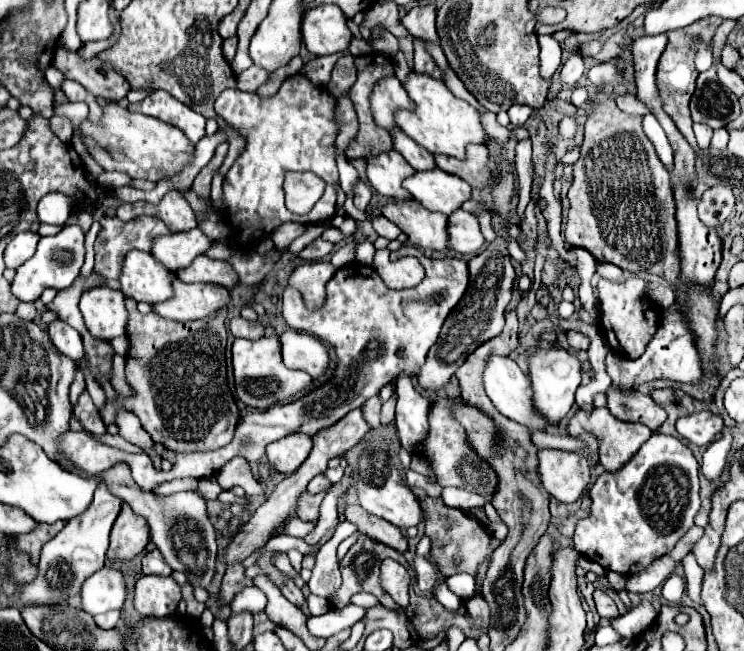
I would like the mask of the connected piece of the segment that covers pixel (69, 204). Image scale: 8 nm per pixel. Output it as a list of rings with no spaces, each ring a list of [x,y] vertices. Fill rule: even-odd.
[[[52,192],[52,194],[44,196],[38,202],[38,218],[40,218],[42,224],[64,226],[64,222],[68,220],[74,204],[76,204],[76,200],[72,200],[72,196],[66,196],[66,194],[60,194],[60,192]]]

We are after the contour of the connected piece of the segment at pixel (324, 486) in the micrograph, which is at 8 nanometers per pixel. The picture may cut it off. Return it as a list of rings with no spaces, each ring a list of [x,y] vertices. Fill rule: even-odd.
[[[324,474],[314,476],[314,478],[310,480],[310,484],[308,484],[308,492],[312,492],[312,494],[324,492],[324,490],[328,490],[328,488],[330,488],[330,480],[328,480]]]

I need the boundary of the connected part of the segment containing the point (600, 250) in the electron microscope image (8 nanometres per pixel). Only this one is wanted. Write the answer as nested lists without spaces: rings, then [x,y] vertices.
[[[598,92],[592,102],[592,112],[586,120],[586,134],[584,134],[580,158],[574,162],[572,168],[574,168],[574,182],[568,192],[570,212],[568,212],[566,232],[564,232],[564,236],[566,236],[564,240],[568,242],[568,246],[584,248],[596,260],[610,262],[632,274],[648,272],[648,274],[656,274],[656,276],[668,280],[678,290],[676,302],[682,306],[682,312],[684,312],[690,328],[696,334],[696,344],[698,344],[702,362],[708,364],[710,360],[714,360],[716,358],[716,352],[714,352],[716,314],[718,314],[720,304],[714,300],[710,286],[708,288],[688,286],[680,280],[676,206],[674,206],[670,174],[664,168],[664,164],[660,164],[654,144],[646,138],[646,134],[642,130],[642,116],[632,116],[632,114],[618,110],[618,106],[610,94]]]

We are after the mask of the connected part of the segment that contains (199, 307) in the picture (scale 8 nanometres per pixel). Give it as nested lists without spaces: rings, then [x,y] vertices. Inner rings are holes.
[[[176,280],[172,300],[154,304],[154,312],[176,322],[202,320],[230,304],[230,290],[216,284],[186,284]]]

